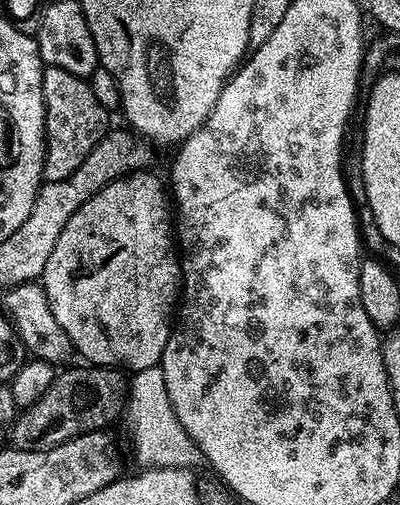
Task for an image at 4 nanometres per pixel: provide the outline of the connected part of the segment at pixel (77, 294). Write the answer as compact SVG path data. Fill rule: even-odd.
M142 170L120 180L113 180L99 190L63 226L47 266L39 281L47 294L51 314L67 334L70 345L93 366L118 370L155 368L167 346L167 338L175 323L179 293L183 288L181 261L175 247L175 220L171 215L171 196L164 179Z

